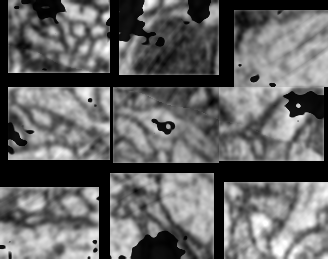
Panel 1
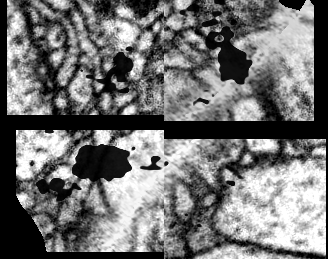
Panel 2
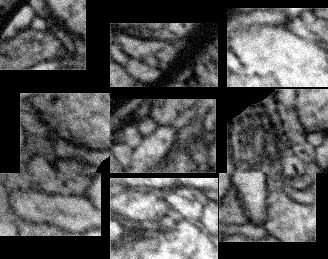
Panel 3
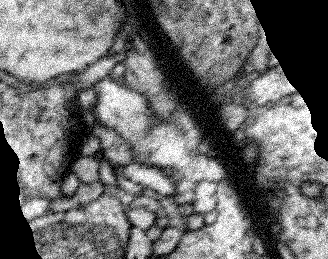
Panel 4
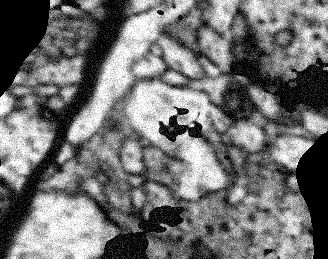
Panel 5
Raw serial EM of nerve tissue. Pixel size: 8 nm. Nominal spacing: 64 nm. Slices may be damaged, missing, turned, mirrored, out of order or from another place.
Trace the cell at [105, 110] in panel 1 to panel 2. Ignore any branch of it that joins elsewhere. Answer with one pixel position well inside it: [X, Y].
[145, 44]

